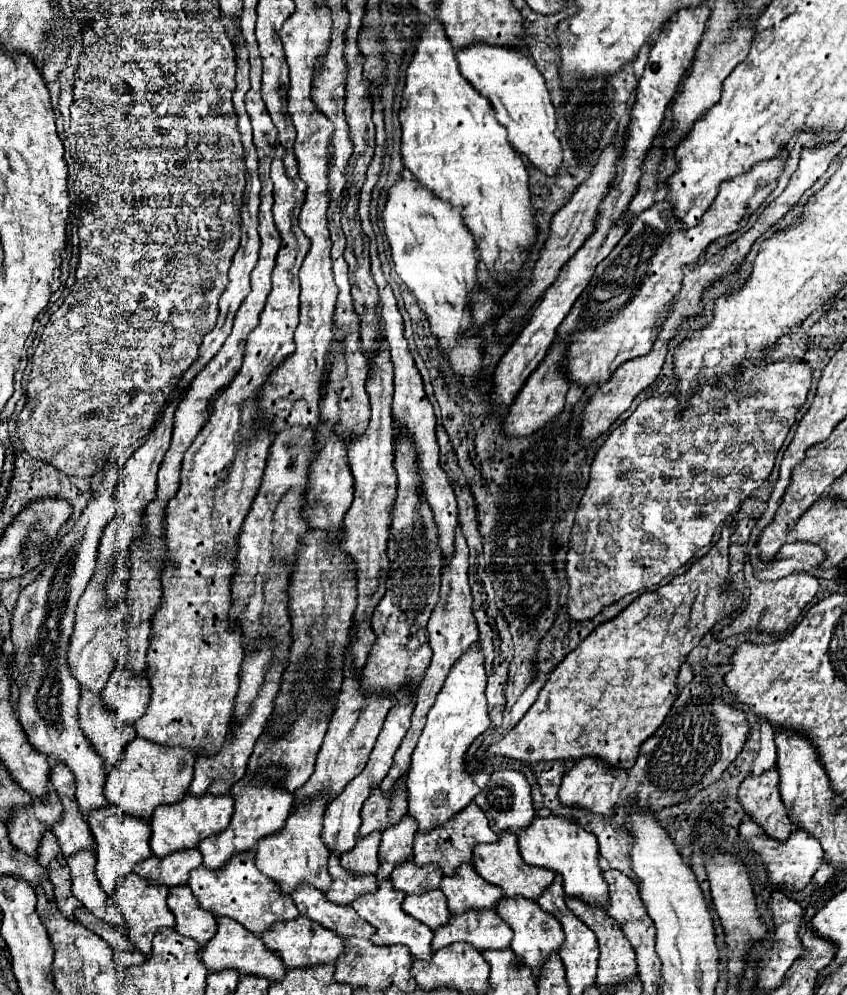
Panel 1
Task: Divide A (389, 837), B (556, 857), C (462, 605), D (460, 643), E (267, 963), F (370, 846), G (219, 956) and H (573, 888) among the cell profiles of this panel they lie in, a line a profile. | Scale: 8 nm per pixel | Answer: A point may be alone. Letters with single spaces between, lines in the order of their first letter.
A
B H
C D
E G
F

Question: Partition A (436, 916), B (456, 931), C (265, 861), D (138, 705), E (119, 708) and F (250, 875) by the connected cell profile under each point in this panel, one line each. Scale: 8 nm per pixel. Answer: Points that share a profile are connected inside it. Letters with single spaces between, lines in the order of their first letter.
A
B
C
D E
F

